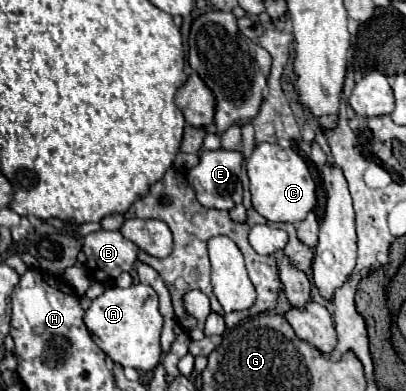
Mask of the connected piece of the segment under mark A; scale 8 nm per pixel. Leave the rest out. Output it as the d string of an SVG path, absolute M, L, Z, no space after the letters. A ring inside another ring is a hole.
M139 283L127 289L109 287L103 295L93 299L91 307L85 311L85 325L95 345L123 367L151 371L161 361L159 337L163 329L163 317L157 309L157 293L149 285Z

